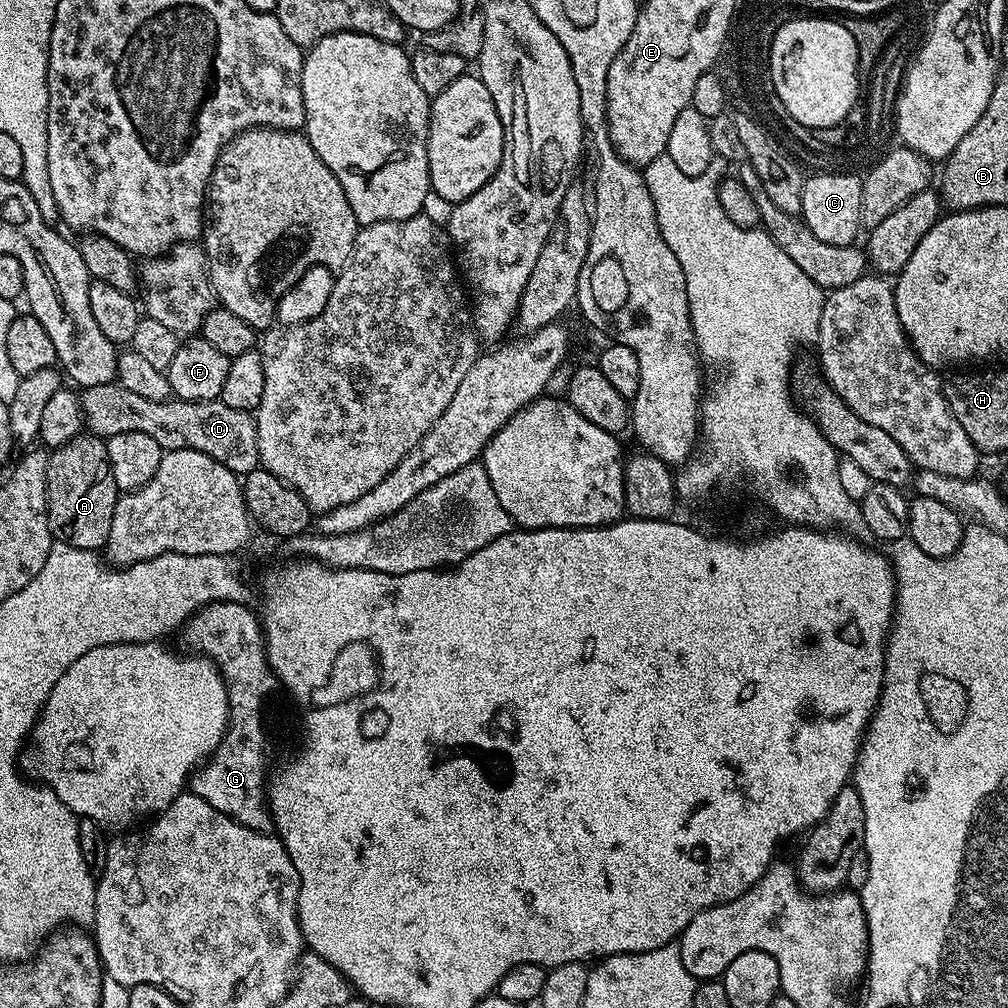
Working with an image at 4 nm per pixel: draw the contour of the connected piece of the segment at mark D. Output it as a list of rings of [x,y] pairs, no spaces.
[[[109,382],[102,386],[90,386],[83,389],[82,407],[84,422],[91,435],[107,438],[114,434],[141,432],[150,434],[154,442],[158,442],[165,450],[169,448],[189,448],[198,450],[226,466],[237,474],[247,474],[256,469],[260,463],[258,454],[258,434],[253,413],[234,410],[219,400],[178,400],[170,399],[162,402],[150,402],[150,398],[142,398],[130,390],[126,390],[118,382]]]

